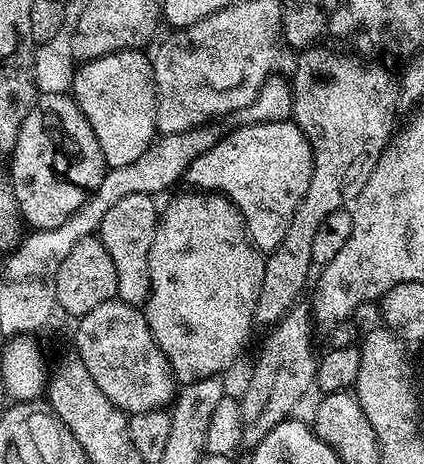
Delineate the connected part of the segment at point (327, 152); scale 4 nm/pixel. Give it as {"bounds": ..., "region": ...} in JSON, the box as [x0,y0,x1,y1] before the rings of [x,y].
{"bounds":[255,48,399,327],"region":[[[308,48],[302,51],[298,55],[295,75],[289,78],[293,95],[291,113],[295,125],[301,128],[311,145],[313,176],[309,180],[309,192],[305,192],[303,202],[297,204],[297,212],[293,212],[293,220],[289,220],[289,232],[285,232],[285,240],[281,240],[281,244],[277,244],[277,248],[266,255],[265,280],[261,280],[261,296],[257,296],[255,309],[255,321],[260,327],[274,327],[300,301],[299,293],[306,288],[311,270],[313,274],[313,236],[317,228],[321,228],[325,216],[354,203],[397,130],[395,106],[399,102],[399,90],[396,79],[391,79],[383,70],[374,70],[371,66],[354,62],[359,61],[354,57],[346,58],[343,54],[334,54],[327,49],[331,48]]]}

